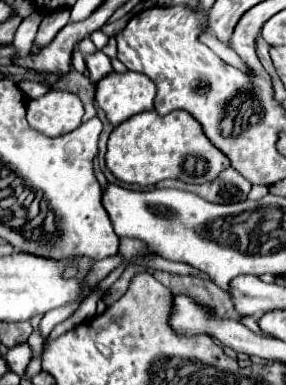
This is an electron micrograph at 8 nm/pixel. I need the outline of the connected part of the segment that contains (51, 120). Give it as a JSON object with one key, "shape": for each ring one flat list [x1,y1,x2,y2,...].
{"shape":[[51,89,43,97,29,99,27,103,29,127,47,137,59,137,73,131,77,125,81,125,81,117,81,99,67,91]]}

